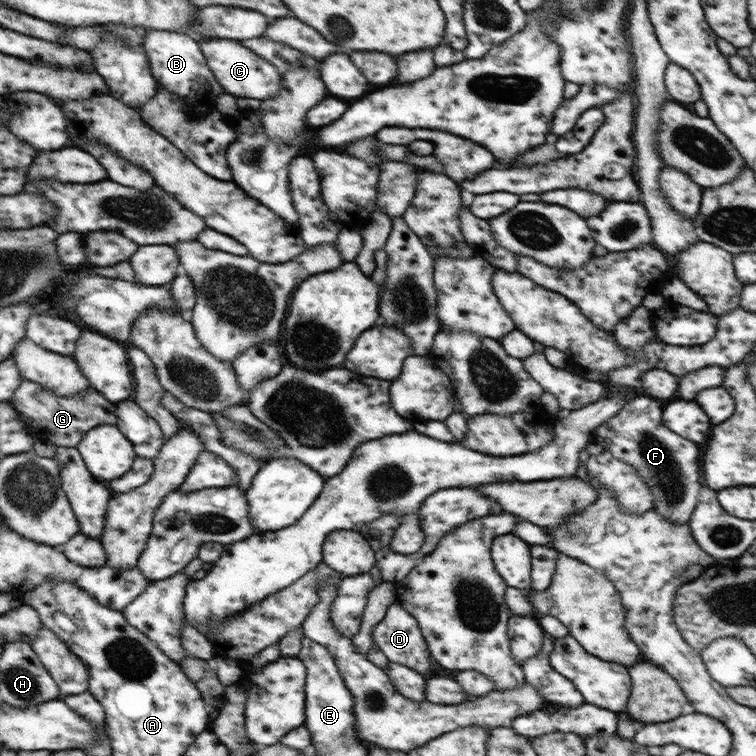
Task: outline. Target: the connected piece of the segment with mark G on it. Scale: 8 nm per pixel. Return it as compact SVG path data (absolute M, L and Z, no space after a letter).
M23 379L9 401L28 417L32 430L40 434L41 442L48 441L58 446L68 446L68 448L78 446L78 442L82 441L89 430L98 426L98 422L115 424L117 420L116 412L114 412L116 404L92 387L83 397L58 396L36 382Z

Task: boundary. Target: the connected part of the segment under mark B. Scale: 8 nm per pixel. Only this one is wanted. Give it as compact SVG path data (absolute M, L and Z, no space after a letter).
M148 29L142 47L146 51L157 88L164 87L164 90L174 93L176 99L182 103L186 115L190 115L192 119L194 117L199 119L202 115L216 110L216 99L220 93L224 93L224 90L214 78L214 74L210 72L206 57L200 52L199 40L192 40L190 35L178 31Z

